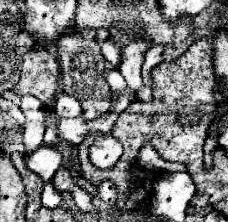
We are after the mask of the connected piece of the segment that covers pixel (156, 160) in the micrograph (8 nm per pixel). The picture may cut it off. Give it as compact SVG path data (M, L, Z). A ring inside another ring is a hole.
M146 142L140 152L138 152L138 164L146 170L152 172L184 172L186 166L184 164L176 164L176 162L166 162L164 158L160 158L160 154L154 150L154 146L150 142Z

